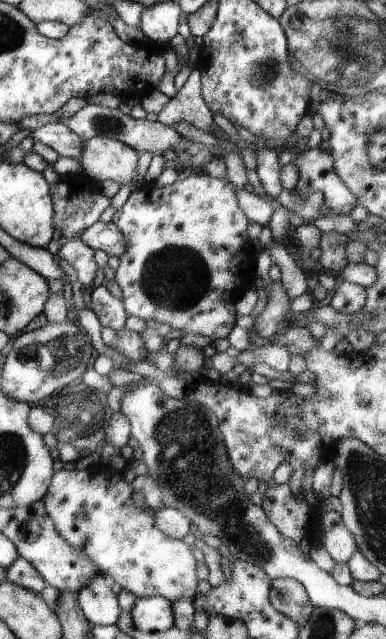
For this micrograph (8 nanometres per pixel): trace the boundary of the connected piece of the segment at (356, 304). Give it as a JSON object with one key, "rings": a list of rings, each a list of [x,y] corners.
{"rings":[[[341,279],[326,301],[343,314],[353,314],[365,308],[368,292],[366,287]]]}

